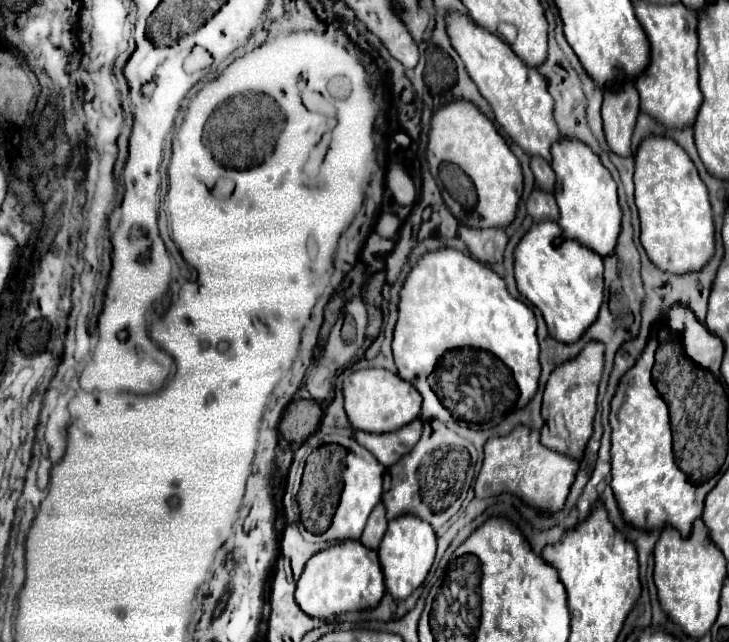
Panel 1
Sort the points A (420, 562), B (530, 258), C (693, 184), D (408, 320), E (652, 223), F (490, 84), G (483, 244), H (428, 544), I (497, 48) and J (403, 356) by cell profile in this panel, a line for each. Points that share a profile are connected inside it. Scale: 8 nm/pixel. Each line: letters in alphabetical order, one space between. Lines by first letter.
A H
B
C E
D J
F I
G

